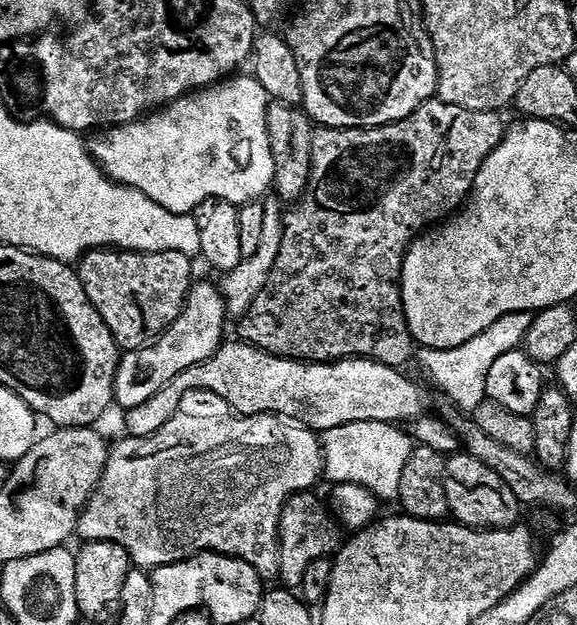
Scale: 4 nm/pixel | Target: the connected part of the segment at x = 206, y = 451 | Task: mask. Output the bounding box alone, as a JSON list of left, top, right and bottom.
[76,411,325,578]

